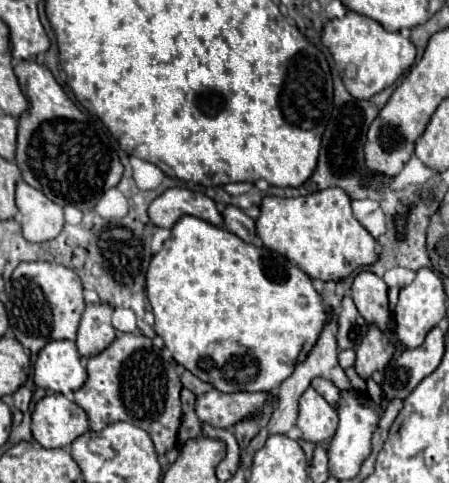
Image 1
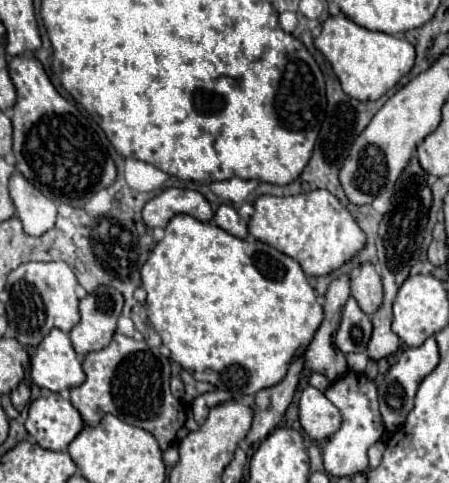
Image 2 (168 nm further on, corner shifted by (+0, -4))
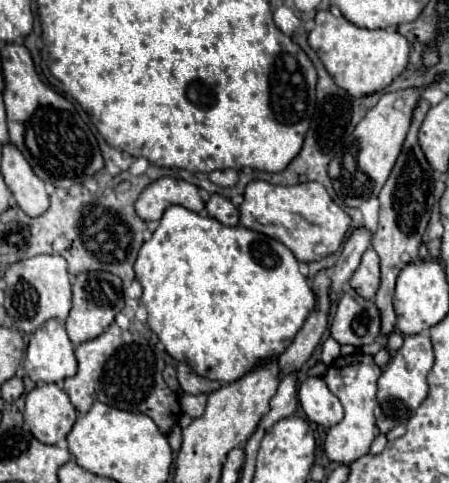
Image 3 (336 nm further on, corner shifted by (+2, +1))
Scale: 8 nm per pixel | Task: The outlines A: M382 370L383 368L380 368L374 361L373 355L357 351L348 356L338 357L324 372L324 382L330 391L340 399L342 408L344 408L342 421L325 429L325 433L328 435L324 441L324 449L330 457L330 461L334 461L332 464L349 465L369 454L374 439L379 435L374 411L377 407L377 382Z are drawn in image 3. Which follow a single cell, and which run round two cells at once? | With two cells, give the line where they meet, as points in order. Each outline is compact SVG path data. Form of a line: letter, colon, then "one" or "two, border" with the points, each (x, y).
A: one

